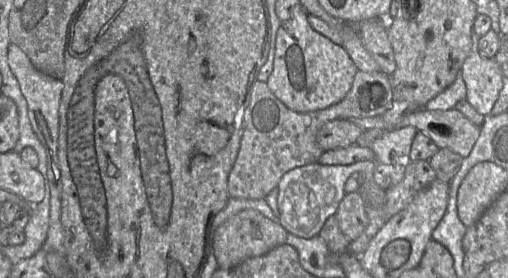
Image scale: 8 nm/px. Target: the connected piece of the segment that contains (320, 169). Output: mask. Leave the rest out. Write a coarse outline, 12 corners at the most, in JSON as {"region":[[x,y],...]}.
{"region":[[314,163],[280,180],[278,222],[310,239],[337,213],[347,179],[374,169]]}

